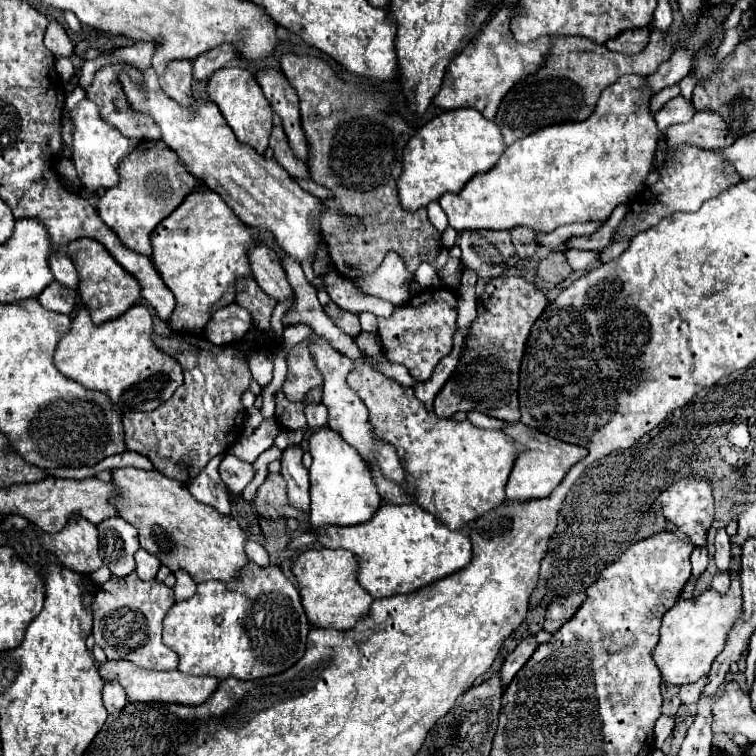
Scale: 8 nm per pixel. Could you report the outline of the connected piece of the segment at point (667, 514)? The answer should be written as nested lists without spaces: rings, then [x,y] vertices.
[[[687,475],[679,481],[675,481],[669,489],[665,489],[659,499],[653,503],[653,509],[649,511],[651,517],[663,517],[671,521],[677,529],[681,529],[693,545],[705,547],[707,545],[707,529],[711,527],[713,521],[713,487],[709,479],[697,477],[697,475]]]

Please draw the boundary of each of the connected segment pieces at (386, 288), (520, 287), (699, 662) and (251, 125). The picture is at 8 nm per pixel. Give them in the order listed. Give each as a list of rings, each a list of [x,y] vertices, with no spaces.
[[[389,251],[381,267],[357,287],[367,295],[375,295],[391,301],[393,305],[401,305],[409,301],[409,285],[413,283],[413,277],[415,275],[407,269],[403,259],[395,251]]]
[[[505,275],[487,283],[483,295],[477,299],[477,319],[471,327],[471,337],[467,339],[463,357],[447,385],[435,397],[433,407],[439,417],[451,419],[457,411],[469,413],[471,409],[477,409],[485,415],[511,423],[519,419],[519,365],[531,325],[545,305],[545,295],[521,277]]]
[[[741,575],[731,577],[731,587],[727,593],[707,589],[693,599],[677,599],[677,603],[663,615],[661,639],[655,647],[653,659],[663,675],[663,681],[669,685],[695,683],[701,677],[707,677],[715,657],[723,651],[733,623],[743,615],[741,603]]]
[[[223,67],[209,77],[207,93],[221,109],[221,113],[223,113],[225,121],[229,123],[229,127],[233,129],[237,141],[251,145],[257,153],[263,153],[267,149],[271,127],[273,127],[273,123],[271,123],[273,109],[271,109],[269,101],[265,99],[255,77],[247,69],[241,69],[241,67]]]

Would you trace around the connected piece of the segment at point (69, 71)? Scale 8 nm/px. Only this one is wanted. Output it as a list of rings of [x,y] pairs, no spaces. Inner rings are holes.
[[[69,57],[56,59],[55,70],[57,71],[57,76],[63,83],[67,83],[67,81],[73,79],[73,63],[71,63]]]

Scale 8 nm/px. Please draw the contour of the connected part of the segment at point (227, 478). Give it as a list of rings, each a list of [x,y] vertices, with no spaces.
[[[227,453],[219,465],[219,473],[221,473],[221,479],[225,481],[225,485],[229,487],[229,491],[241,493],[249,485],[249,481],[255,477],[255,467],[247,461],[241,461],[235,455]]]

